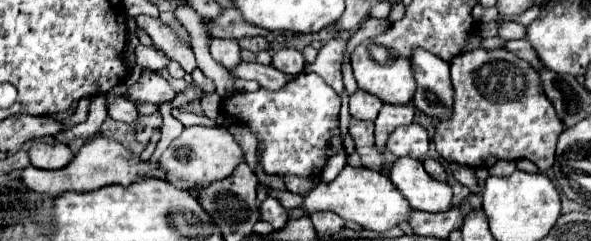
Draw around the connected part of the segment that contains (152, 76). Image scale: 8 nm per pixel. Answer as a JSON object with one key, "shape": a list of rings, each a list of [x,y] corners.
{"shape":[[[144,70],[144,74],[140,76],[140,80],[134,86],[118,84],[108,94],[114,94],[114,96],[120,96],[126,100],[134,100],[134,102],[154,102],[154,104],[170,102],[176,96],[176,92],[170,88],[170,84],[154,70]]]}

